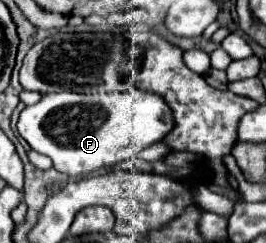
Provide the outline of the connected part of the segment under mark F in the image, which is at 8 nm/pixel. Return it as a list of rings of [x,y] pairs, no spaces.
[[[137,87],[125,93],[103,93],[103,95],[99,93],[85,95],[85,93],[71,93],[71,91],[47,93],[41,97],[39,103],[25,107],[17,121],[17,131],[31,145],[31,149],[51,157],[53,167],[65,175],[91,173],[95,169],[111,167],[119,161],[137,157],[139,151],[161,141],[171,129],[173,129],[173,115],[171,109],[165,105],[165,101],[155,93],[139,91]]]

